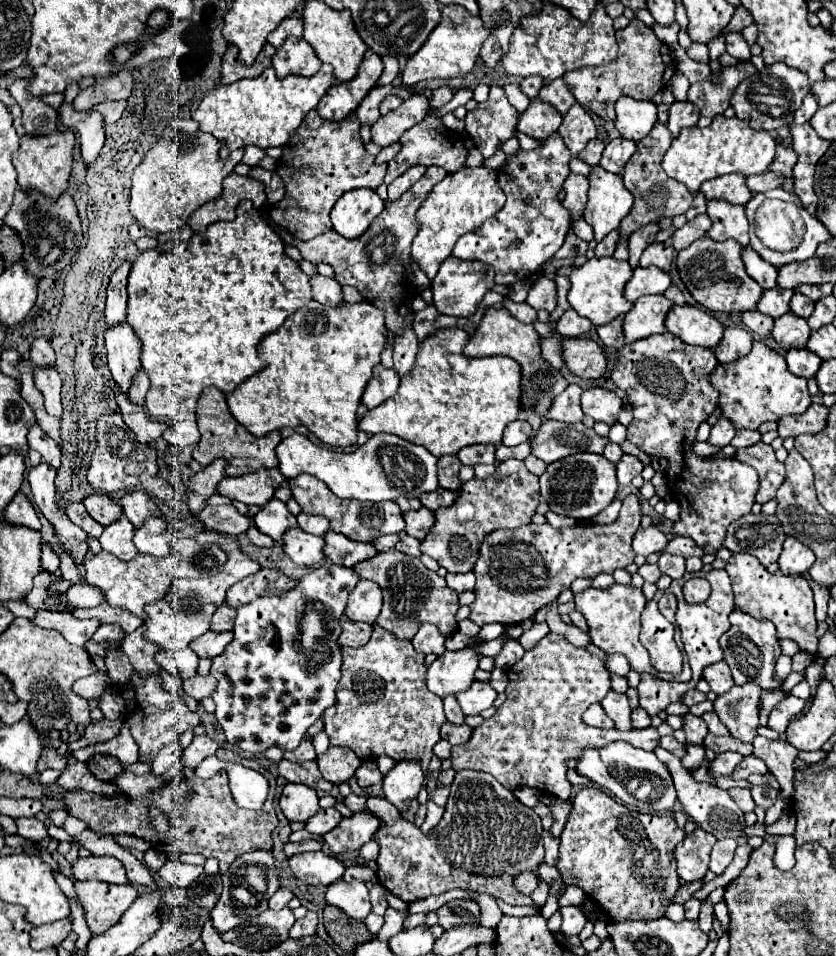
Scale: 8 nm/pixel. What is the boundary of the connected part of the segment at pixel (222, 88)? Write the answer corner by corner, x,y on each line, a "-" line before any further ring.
326,63
312,77
288,75
284,79
278,79
274,75
274,69
266,69
256,79
238,79
230,85
216,85
200,101
192,119
200,123
200,131
212,133
216,139
224,141
222,153
230,153
246,145
256,145
260,149
282,147
288,141
288,137
292,137
304,115
316,109
318,101
332,85
332,65

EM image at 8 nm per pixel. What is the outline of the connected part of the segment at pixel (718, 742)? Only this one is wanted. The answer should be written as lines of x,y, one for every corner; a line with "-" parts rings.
712,733
706,737
706,749
712,749
714,753
734,751
740,755
752,755
752,743
742,743
742,741
736,741
734,737
716,737

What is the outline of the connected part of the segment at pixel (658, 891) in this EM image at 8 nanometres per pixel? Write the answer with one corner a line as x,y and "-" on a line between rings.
588,787
574,797
572,815
560,835
560,855
556,869
566,885
580,887
616,923
656,919
664,913
666,905
672,903
672,897
680,887
672,849
682,839
684,829
676,825
672,815
642,815
630,811
626,805
616,803
604,791

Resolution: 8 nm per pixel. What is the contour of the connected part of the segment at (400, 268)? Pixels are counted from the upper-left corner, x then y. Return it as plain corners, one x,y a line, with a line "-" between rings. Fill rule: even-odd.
428,167
426,175
420,181
416,181
402,197
398,197
396,201
388,201
384,207
384,213
380,213
380,217
376,217
376,221
372,221
372,225
356,239
346,239
346,237
338,235
334,229
330,229
310,241
300,241
270,221
270,217
266,213
268,203
264,203
260,207
260,213
262,213
262,219
280,235
280,239
286,245
298,247
298,251
302,253
302,257
306,261
310,261
314,265
328,263
334,269
334,279
340,285
356,287
368,303
384,309
386,311
386,327
392,333
396,333
400,329
400,325
414,319
414,315
416,315
410,307
412,299
416,297
414,275
410,269
410,245
418,233
416,211
422,207
422,203
426,201
428,193
434,189
434,185
444,179
444,175
446,175
444,169

